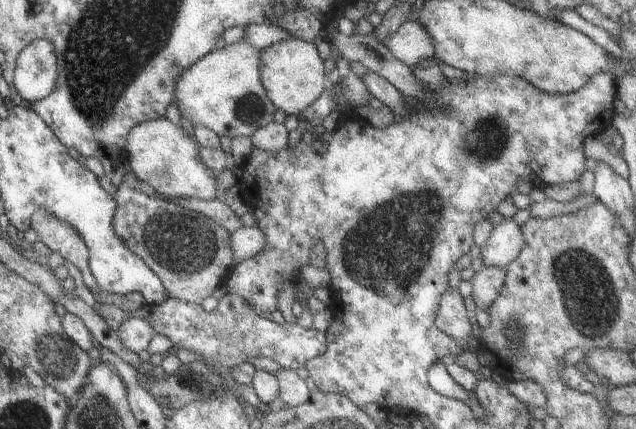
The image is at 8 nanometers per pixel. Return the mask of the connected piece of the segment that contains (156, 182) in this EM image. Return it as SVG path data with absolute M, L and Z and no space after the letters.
M164 116L157 120L140 122L127 134L127 160L133 174L145 185L165 198L217 198L215 171L207 168L199 158L200 143L189 138L189 134L175 122Z

